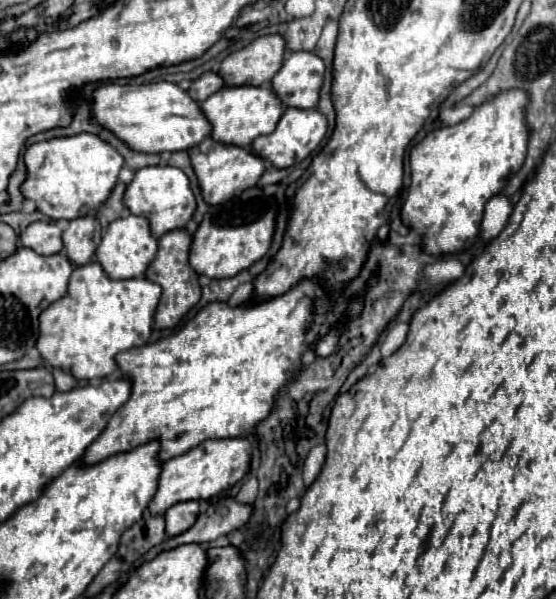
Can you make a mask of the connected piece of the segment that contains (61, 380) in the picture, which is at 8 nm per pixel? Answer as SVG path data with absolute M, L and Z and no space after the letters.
M53 369L53 377L57 391L71 391L77 385L77 381L69 373L63 373L61 369Z

